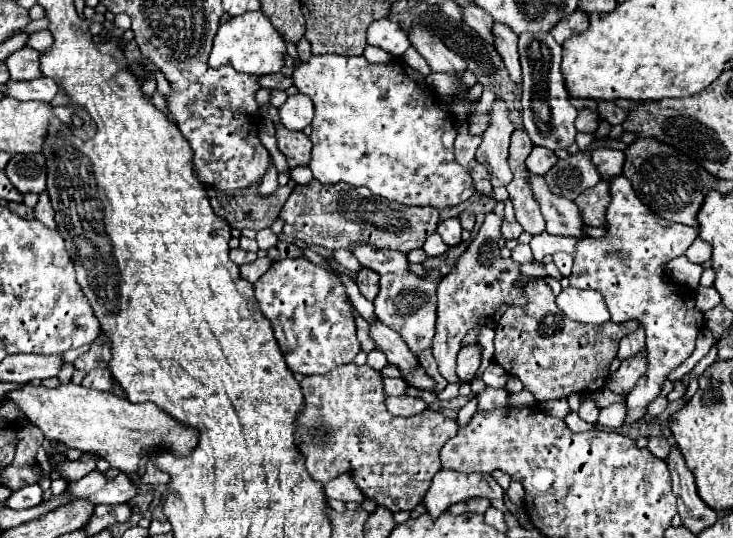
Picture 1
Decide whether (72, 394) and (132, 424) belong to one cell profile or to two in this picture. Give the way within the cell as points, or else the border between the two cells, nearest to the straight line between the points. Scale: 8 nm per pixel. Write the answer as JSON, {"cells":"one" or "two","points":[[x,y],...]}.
{"cells":"one","points":[[121,421]]}

